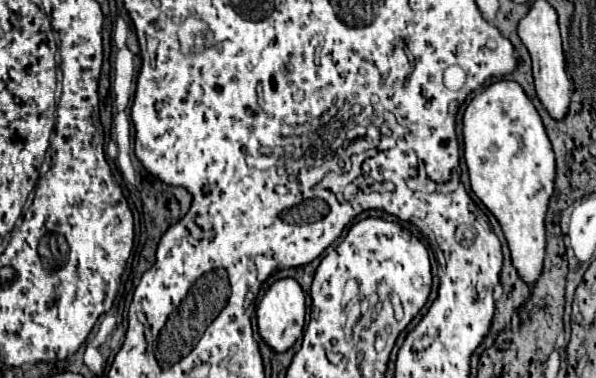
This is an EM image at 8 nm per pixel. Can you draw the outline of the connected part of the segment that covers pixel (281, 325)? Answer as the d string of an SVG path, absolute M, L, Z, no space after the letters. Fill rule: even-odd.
M286 277L286 279L280 279L276 281L262 297L258 309L256 309L256 317L258 317L258 333L260 337L264 339L264 343L276 351L276 353L284 353L288 351L296 341L298 337L302 335L302 329L304 329L304 293L302 293L302 287Z

